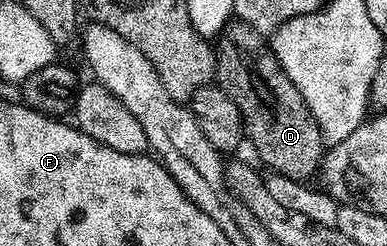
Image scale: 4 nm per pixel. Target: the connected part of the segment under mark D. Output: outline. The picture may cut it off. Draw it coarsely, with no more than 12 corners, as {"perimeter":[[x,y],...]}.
{"perimeter":[[228,22],[215,83],[268,170],[305,183],[327,144],[272,46]]}

